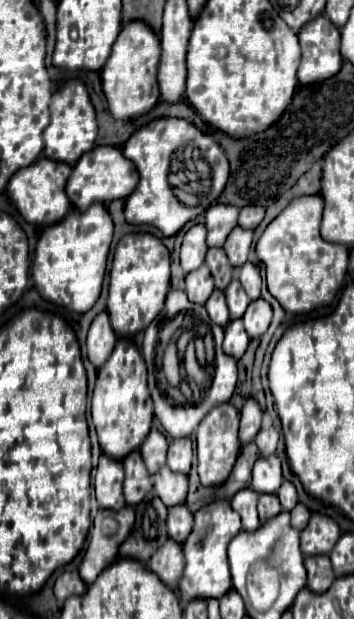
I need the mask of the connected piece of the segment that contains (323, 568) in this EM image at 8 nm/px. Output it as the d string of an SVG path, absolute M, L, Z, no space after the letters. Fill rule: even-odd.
M310 555L306 557L306 571L308 571L308 583L306 587L314 593L324 593L330 583L334 581L334 571L330 565L330 559L326 555Z

